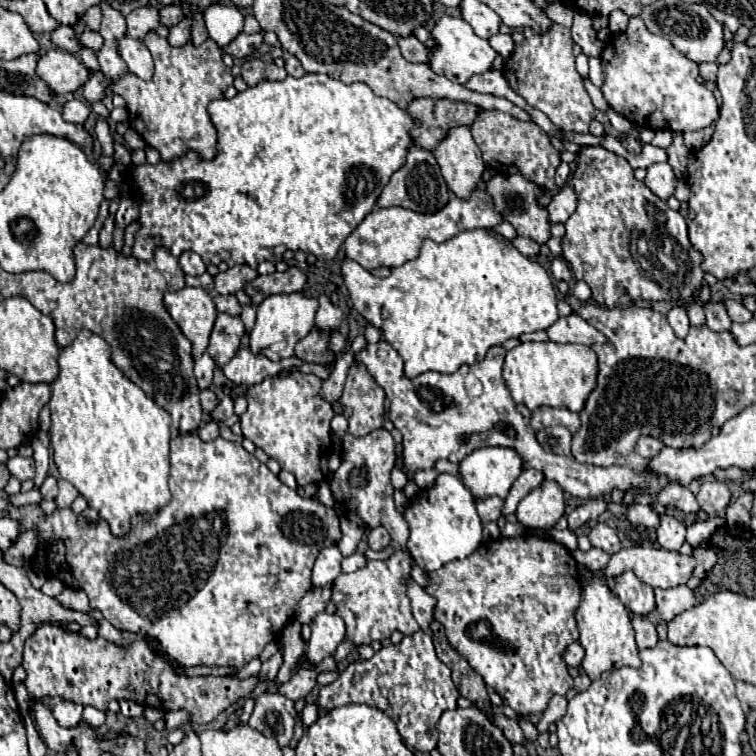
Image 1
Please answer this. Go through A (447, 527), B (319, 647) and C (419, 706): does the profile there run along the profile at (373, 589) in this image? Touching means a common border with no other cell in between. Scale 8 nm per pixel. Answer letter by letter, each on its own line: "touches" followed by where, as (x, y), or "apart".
A: touches (410, 554)
B: touches (344, 623)
C: touches (411, 633)

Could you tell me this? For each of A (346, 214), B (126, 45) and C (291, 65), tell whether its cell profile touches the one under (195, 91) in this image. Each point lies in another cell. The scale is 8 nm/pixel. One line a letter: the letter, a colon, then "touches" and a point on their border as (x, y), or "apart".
A: touches (196, 151)
B: touches (153, 64)
C: apart

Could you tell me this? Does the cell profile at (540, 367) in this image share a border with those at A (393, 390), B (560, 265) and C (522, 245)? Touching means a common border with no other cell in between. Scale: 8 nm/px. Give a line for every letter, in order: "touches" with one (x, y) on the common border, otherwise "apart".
A: touches (505, 381)
B: apart
C: apart

